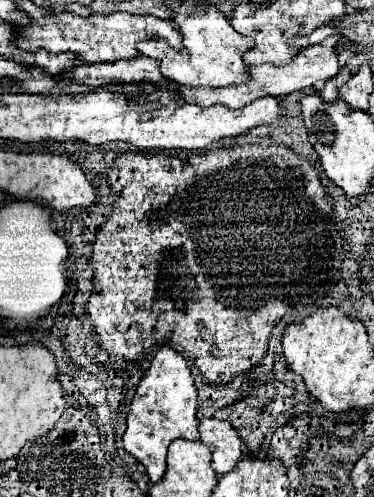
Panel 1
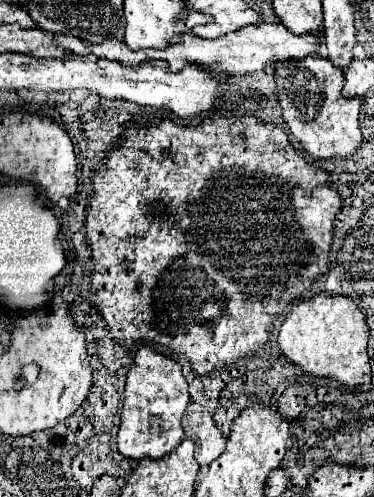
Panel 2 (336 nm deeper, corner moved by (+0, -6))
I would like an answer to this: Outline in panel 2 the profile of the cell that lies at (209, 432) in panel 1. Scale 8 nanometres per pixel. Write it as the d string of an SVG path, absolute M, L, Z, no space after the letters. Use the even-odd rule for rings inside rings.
M194 403L188 405L188 411L182 417L182 429L184 435L196 443L196 461L200 467L208 467L222 453L226 439L206 409Z

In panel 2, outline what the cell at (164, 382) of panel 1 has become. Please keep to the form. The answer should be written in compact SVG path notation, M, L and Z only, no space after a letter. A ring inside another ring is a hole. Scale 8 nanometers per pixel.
M140 347L136 351L134 365L126 375L122 417L118 429L118 451L124 457L136 461L140 461L142 457L162 459L164 455L172 453L184 437L180 419L188 403L190 403L188 383L182 375L180 365L170 357L154 353L148 347Z

